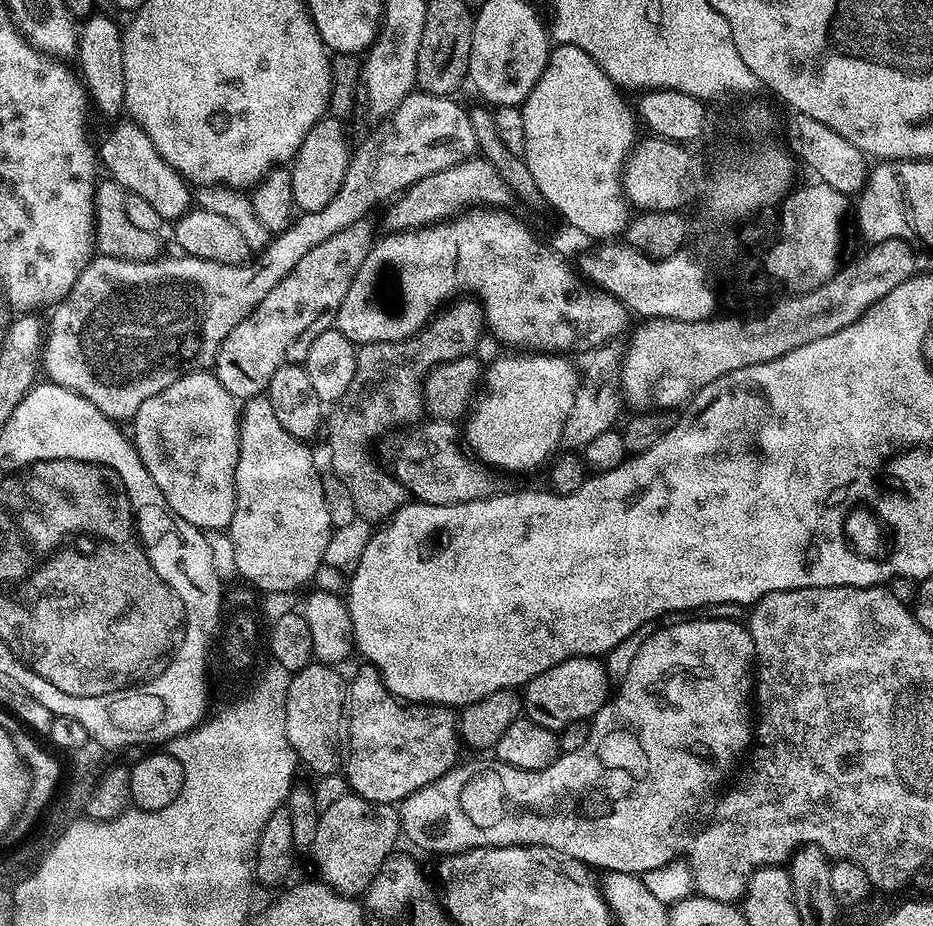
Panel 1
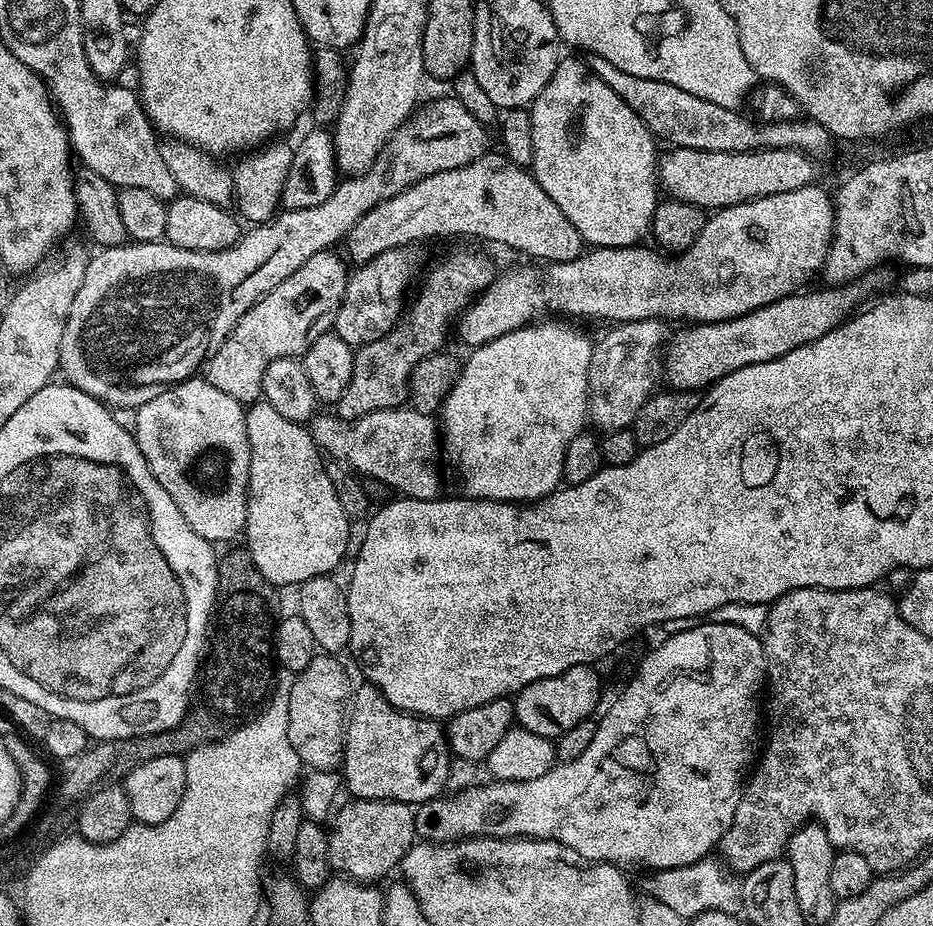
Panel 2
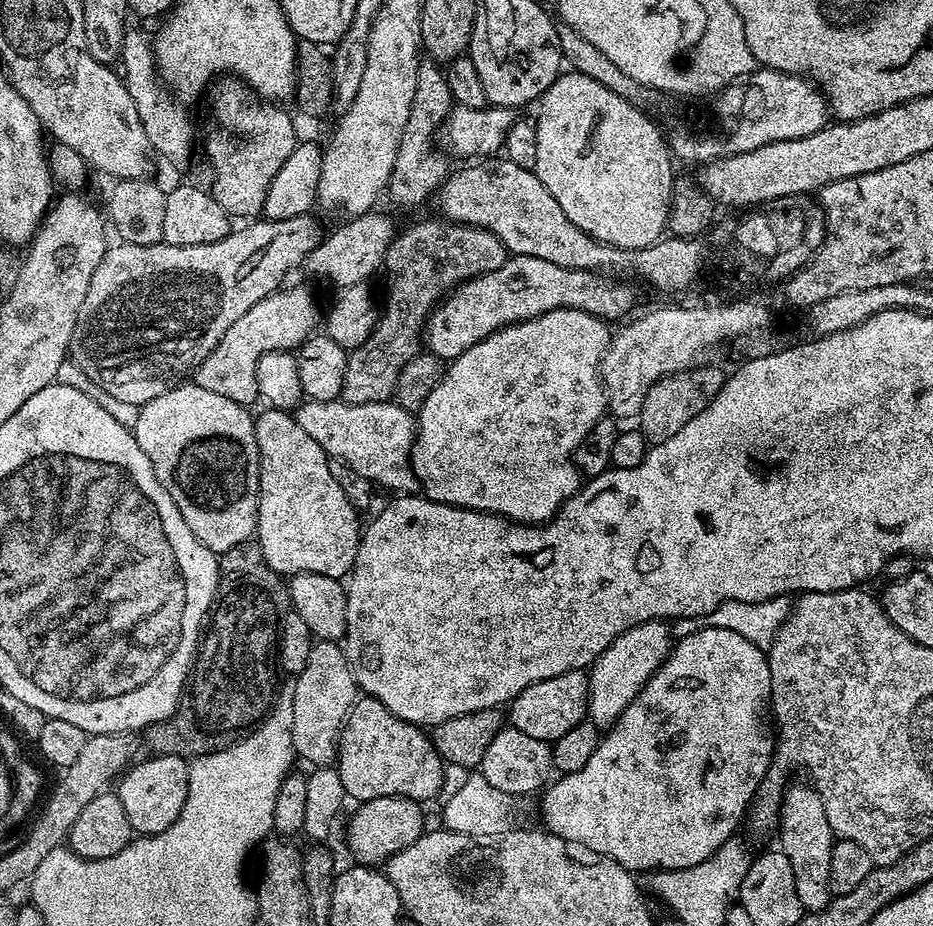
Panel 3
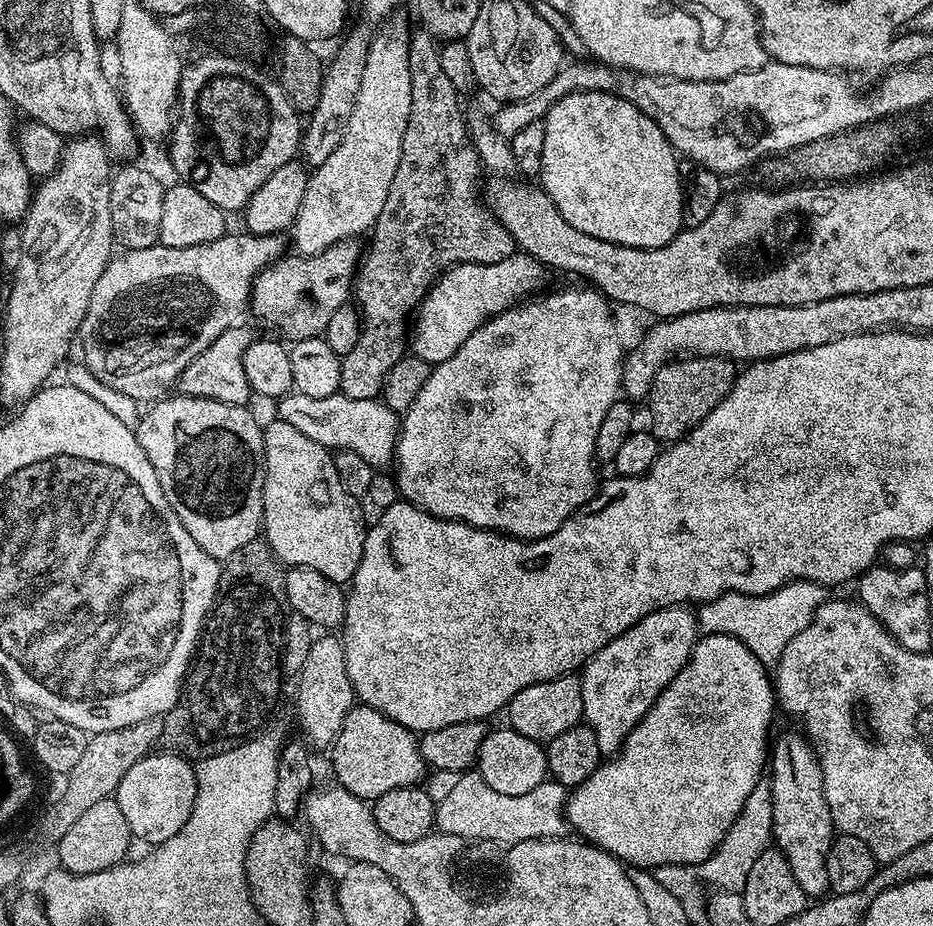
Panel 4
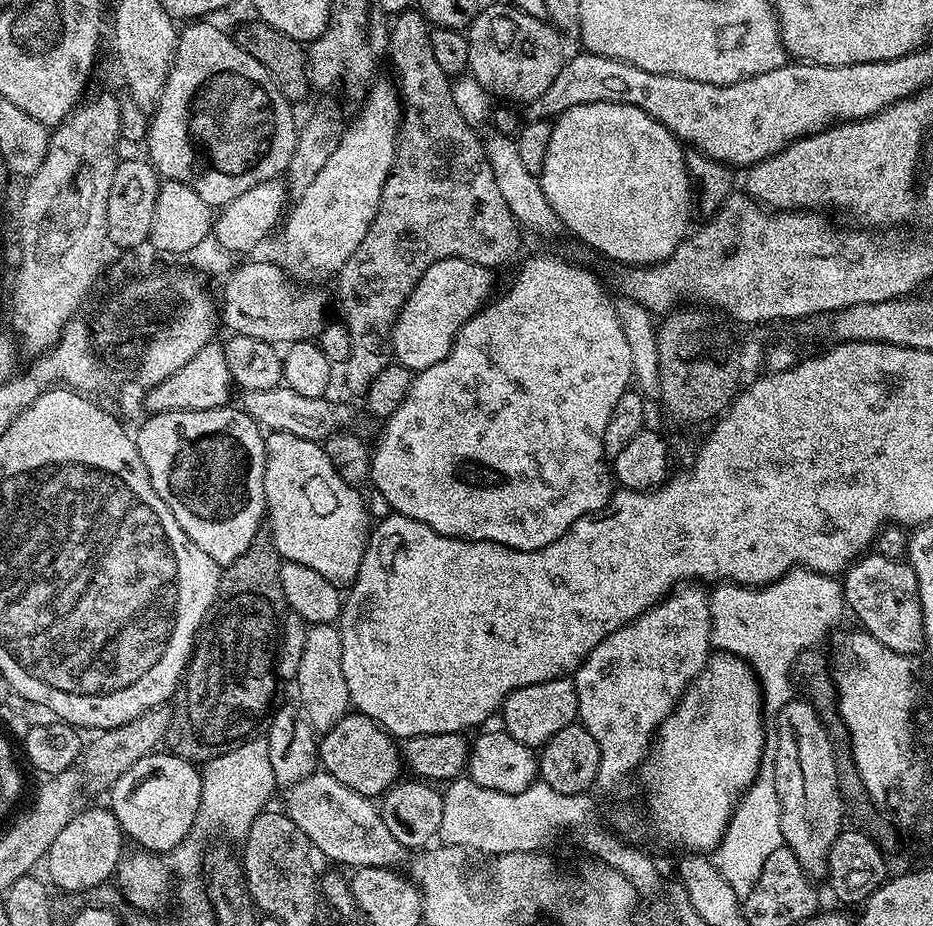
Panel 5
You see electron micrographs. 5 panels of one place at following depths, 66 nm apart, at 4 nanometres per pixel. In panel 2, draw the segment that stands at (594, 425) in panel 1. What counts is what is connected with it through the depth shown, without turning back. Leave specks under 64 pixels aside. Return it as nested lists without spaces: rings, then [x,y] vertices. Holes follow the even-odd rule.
[[[663,319],[625,320],[609,327],[612,329],[600,341],[595,341],[588,367],[588,414],[591,423],[601,428],[601,433],[616,432],[620,428],[631,429],[638,410],[642,410],[653,391],[652,383],[658,380],[662,368],[662,345],[670,336],[667,327],[669,325]]]

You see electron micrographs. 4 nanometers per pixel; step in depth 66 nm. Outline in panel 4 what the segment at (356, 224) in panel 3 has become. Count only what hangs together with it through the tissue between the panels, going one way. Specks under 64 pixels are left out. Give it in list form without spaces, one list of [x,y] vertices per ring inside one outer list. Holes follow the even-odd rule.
[[[356,238],[343,240],[314,256],[285,255],[268,265],[257,274],[252,284],[250,312],[285,341],[323,337],[326,326],[330,326],[330,318],[334,318],[334,310],[349,303],[356,270],[362,259],[360,243]]]

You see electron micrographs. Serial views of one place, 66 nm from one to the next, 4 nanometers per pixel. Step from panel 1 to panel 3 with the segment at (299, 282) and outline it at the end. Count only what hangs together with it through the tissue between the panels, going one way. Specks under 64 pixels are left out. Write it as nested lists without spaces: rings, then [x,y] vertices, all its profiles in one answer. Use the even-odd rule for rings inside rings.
[[[288,288],[270,293],[266,298],[254,302],[226,334],[214,346],[210,354],[196,368],[194,383],[202,386],[202,390],[210,390],[214,394],[222,394],[222,398],[230,398],[230,402],[238,402],[252,406],[258,400],[260,391],[256,381],[258,358],[270,352],[286,352],[295,350],[317,331],[316,323],[321,323],[322,308],[316,305],[312,292],[308,288]]]

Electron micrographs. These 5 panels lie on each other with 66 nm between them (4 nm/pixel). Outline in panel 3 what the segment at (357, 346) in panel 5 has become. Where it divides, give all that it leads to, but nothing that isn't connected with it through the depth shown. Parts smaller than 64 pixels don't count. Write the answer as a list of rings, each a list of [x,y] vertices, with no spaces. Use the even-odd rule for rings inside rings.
[[[424,58],[418,70],[418,86],[414,94],[414,106],[410,110],[408,125],[400,143],[400,153],[396,156],[396,165],[392,171],[392,180],[387,191],[392,192],[392,200],[404,208],[420,204],[428,195],[435,193],[450,175],[449,157],[443,151],[432,149],[432,135],[437,135],[444,119],[454,107],[450,86],[444,77],[445,69],[437,61]],[[443,218],[436,220],[420,220],[409,228],[401,227],[398,235],[393,239],[384,258],[383,271],[388,271],[388,301],[382,304],[382,315],[376,321],[376,328],[366,338],[360,348],[351,349],[346,366],[346,378],[340,391],[340,399],[347,404],[369,404],[392,400],[398,374],[402,374],[402,366],[410,362],[410,358],[420,355],[422,351],[422,337],[426,332],[428,318],[437,303],[457,284],[472,280],[482,274],[490,274],[502,266],[510,255],[508,248],[490,230],[476,228],[473,224],[454,224]]]

